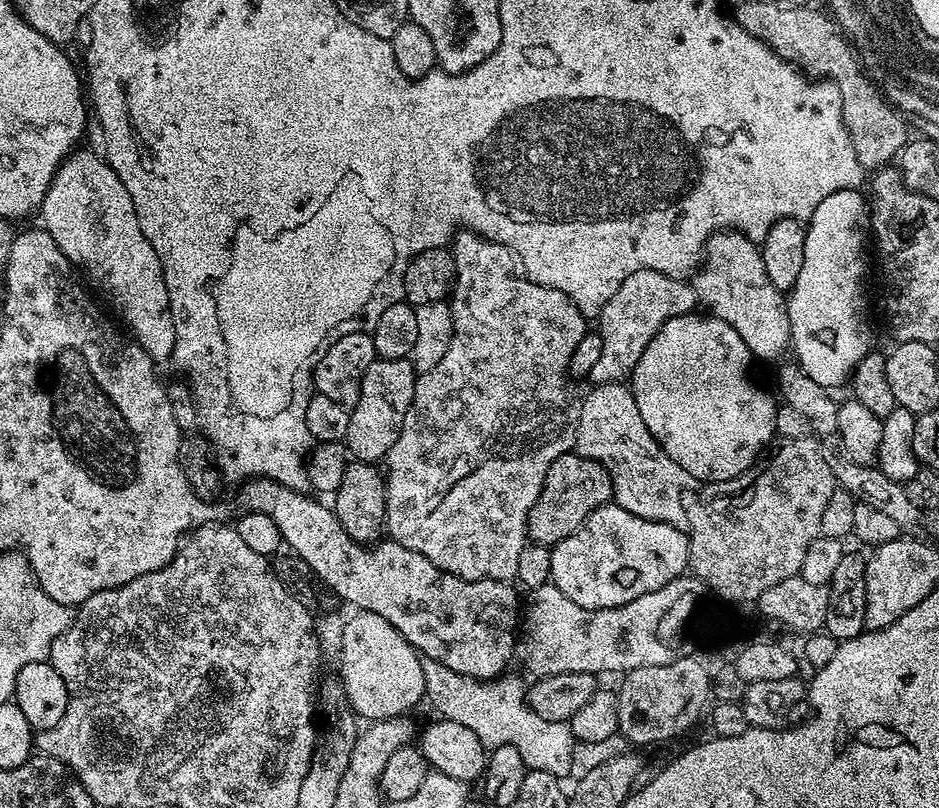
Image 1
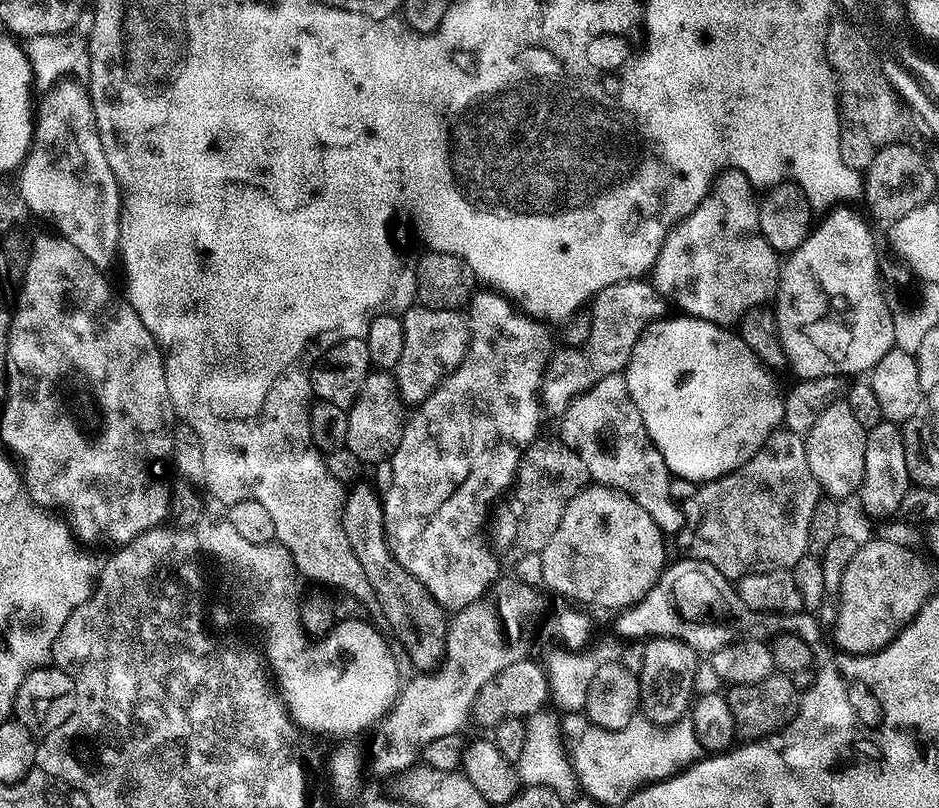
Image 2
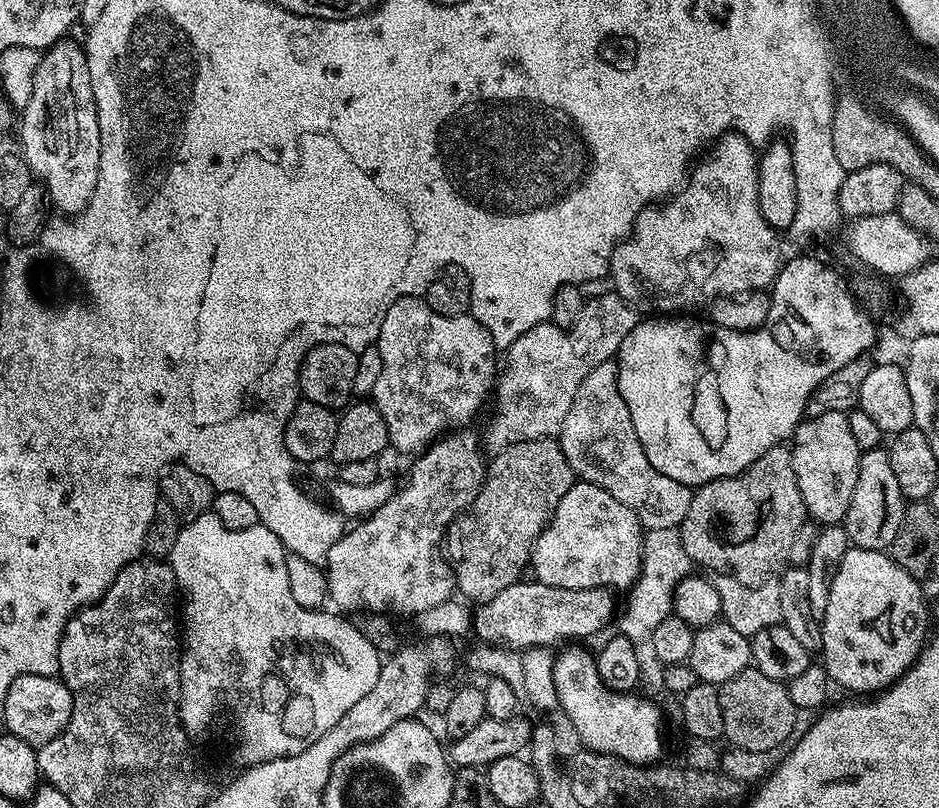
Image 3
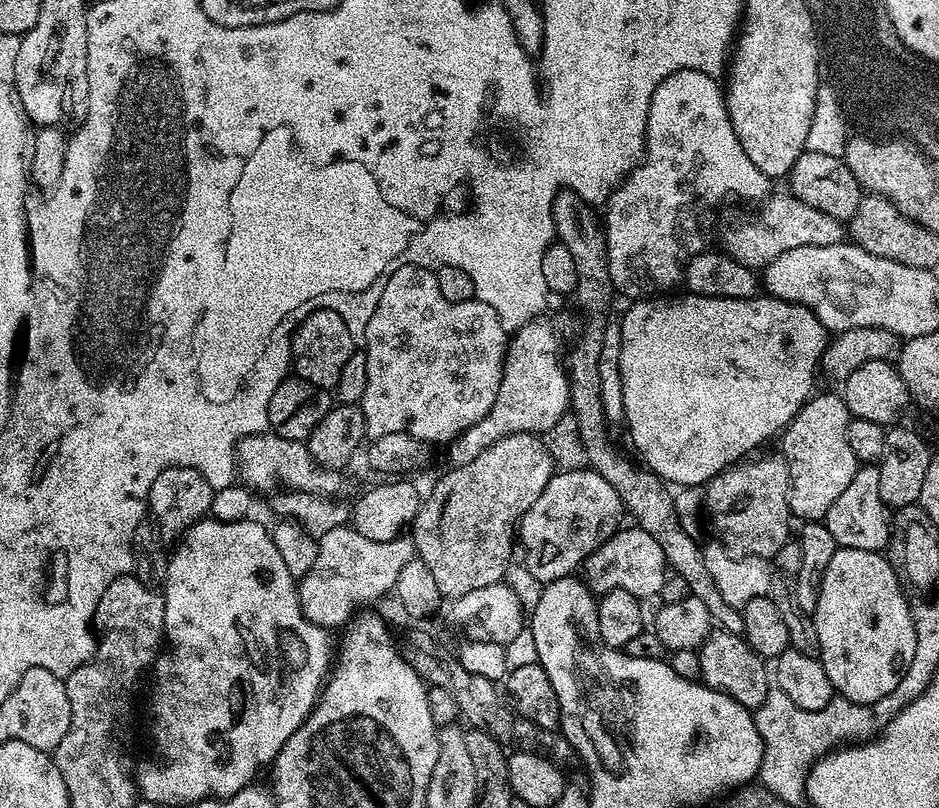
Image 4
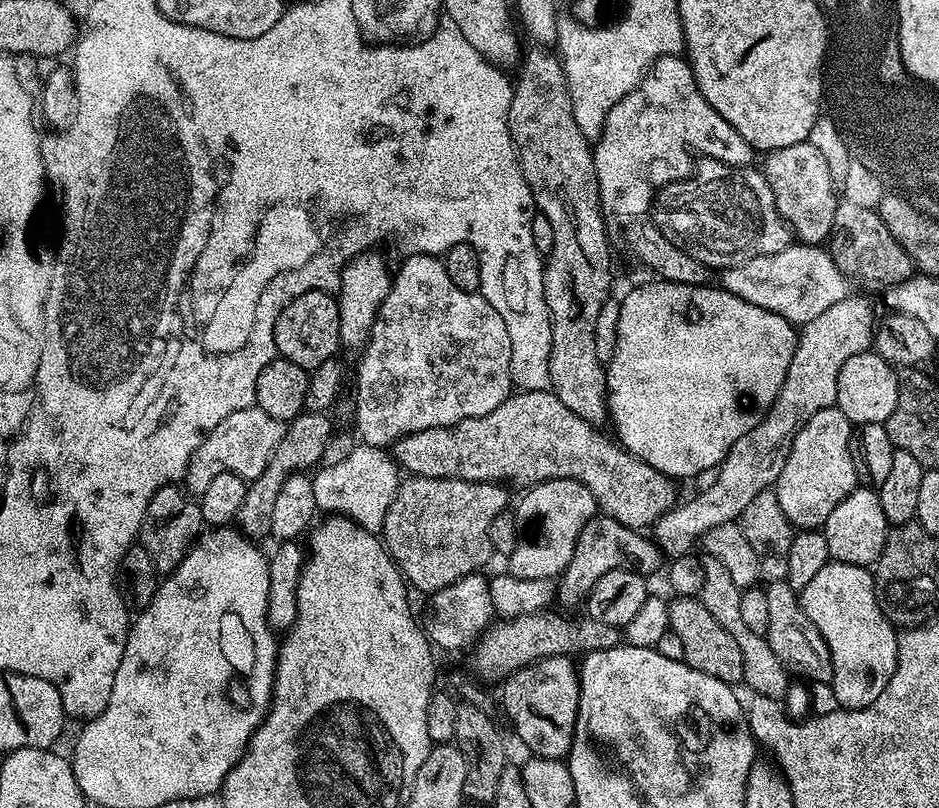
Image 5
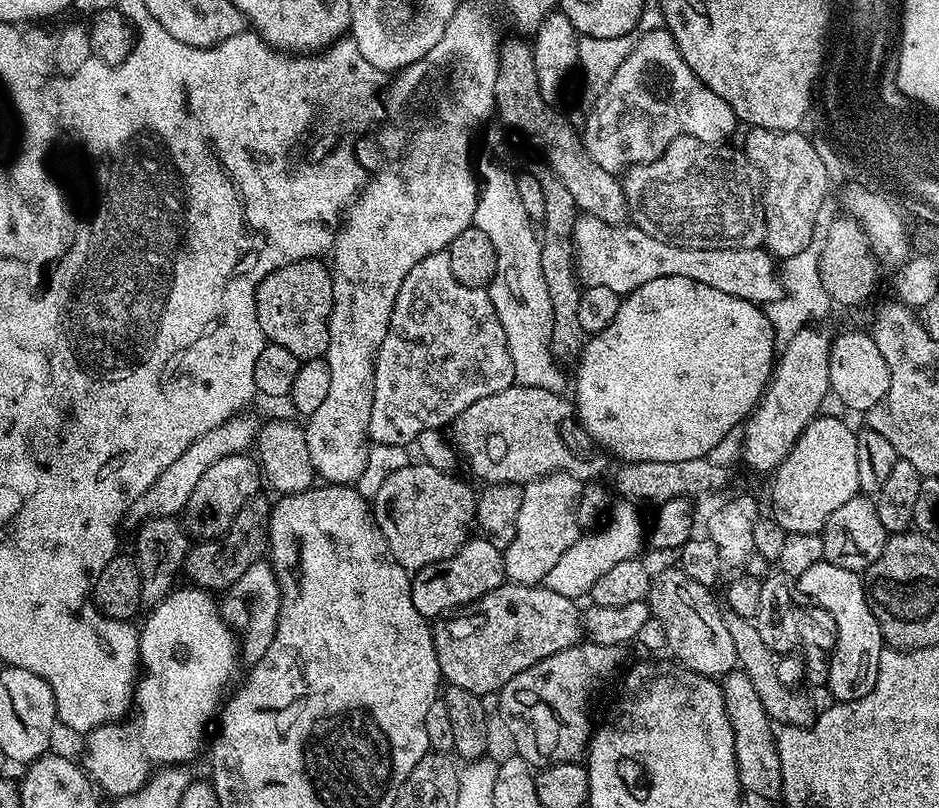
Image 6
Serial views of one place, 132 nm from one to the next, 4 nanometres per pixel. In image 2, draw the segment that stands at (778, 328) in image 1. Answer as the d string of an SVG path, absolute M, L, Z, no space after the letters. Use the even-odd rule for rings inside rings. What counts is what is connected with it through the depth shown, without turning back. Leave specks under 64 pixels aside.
M727 169L713 181L700 205L673 225L650 269L650 282L669 305L677 304L677 309L685 315L728 328L739 323L745 313L775 297L782 264L779 253L761 232L759 203L754 195L755 189L744 172Z

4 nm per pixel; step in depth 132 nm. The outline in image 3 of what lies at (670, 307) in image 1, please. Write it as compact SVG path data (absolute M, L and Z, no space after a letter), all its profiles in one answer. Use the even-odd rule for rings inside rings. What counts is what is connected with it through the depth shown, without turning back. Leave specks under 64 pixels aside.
M608 290L605 296L589 299L576 324L569 329L545 322L522 332L507 345L508 361L505 364L503 361L494 388L496 413L482 435L483 443L498 453L518 442L555 437L586 374L619 353L626 334L634 330L637 322L637 309L631 308L615 291Z

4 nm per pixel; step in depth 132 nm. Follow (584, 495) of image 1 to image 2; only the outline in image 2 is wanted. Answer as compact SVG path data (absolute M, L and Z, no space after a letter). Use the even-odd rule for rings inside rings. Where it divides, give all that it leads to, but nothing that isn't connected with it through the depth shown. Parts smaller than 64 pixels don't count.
M559 438L544 439L537 439L535 444L531 444L524 451L520 458L520 469L516 471L516 479L510 491L491 509L486 536L492 551L501 561L515 562L524 555L540 553L546 542L554 538L554 530L558 530L558 522L562 522L562 514L565 513L568 503L590 483L586 462L582 462L582 458L578 458L574 450L570 450Z

